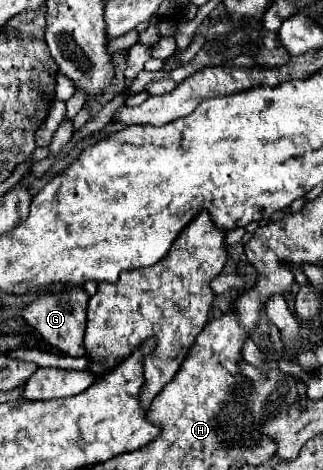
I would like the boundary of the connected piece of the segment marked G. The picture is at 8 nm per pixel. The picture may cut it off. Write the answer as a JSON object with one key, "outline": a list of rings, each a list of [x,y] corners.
{"outline":[[[75,287],[75,291],[61,291],[53,295],[43,295],[31,305],[25,307],[23,319],[55,349],[59,349],[65,355],[71,357],[83,357],[87,355],[83,347],[83,333],[85,333],[85,303],[83,303],[83,287]]]}

